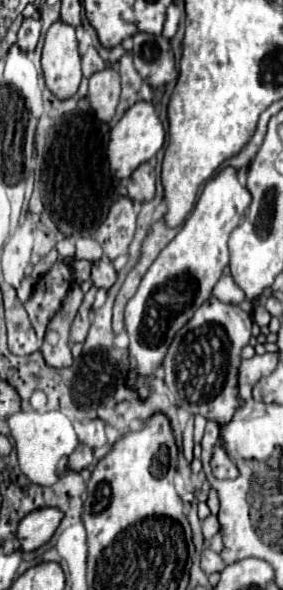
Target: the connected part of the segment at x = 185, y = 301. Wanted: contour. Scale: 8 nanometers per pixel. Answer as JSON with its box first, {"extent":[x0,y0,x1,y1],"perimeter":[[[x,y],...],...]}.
{"extent":[125,167,251,397],"perimeter":[[[235,167],[221,169],[211,181],[207,181],[191,217],[175,239],[161,251],[151,269],[145,273],[137,293],[125,307],[125,327],[129,333],[129,355],[137,361],[129,373],[129,385],[133,385],[141,397],[151,391],[151,375],[157,365],[163,363],[167,347],[173,335],[193,317],[195,309],[211,297],[213,285],[219,281],[223,267],[229,263],[227,239],[231,231],[243,221],[245,211],[251,205],[251,193],[237,179]]]}

